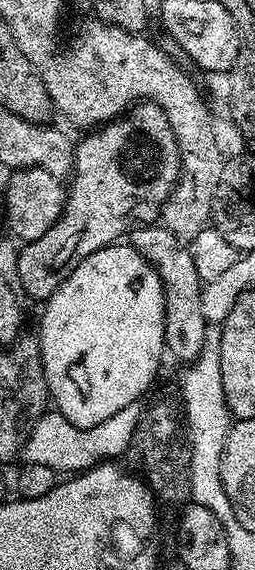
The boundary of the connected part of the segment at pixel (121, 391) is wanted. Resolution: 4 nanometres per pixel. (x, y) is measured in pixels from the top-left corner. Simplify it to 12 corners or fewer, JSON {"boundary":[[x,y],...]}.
{"boundary":[[129,242],[45,301],[46,391],[77,428],[139,403],[166,346]]}

